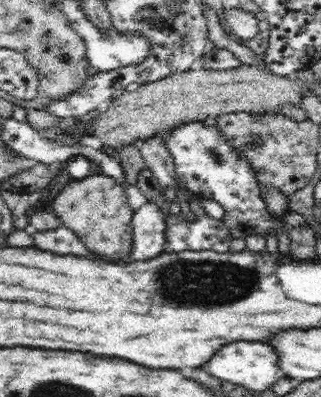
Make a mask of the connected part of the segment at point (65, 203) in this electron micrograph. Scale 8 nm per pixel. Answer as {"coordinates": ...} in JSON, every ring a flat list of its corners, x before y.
{"coordinates":[[93,174,83,180,70,180,69,184,54,200,52,210,62,224,98,256,118,258,122,262,130,258,132,250,132,214,134,209,128,203,125,189,114,178]]}

